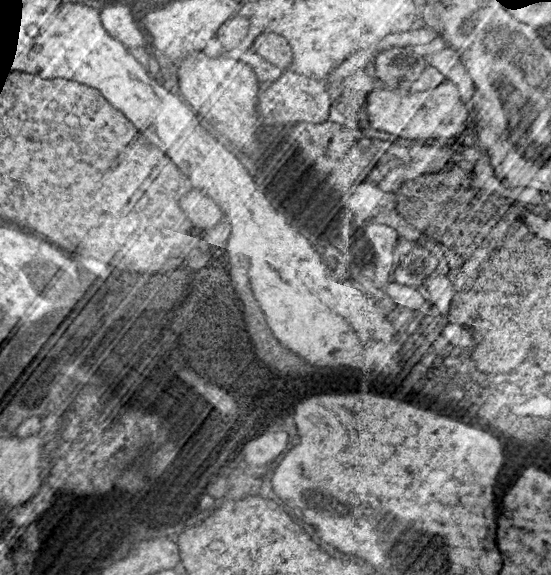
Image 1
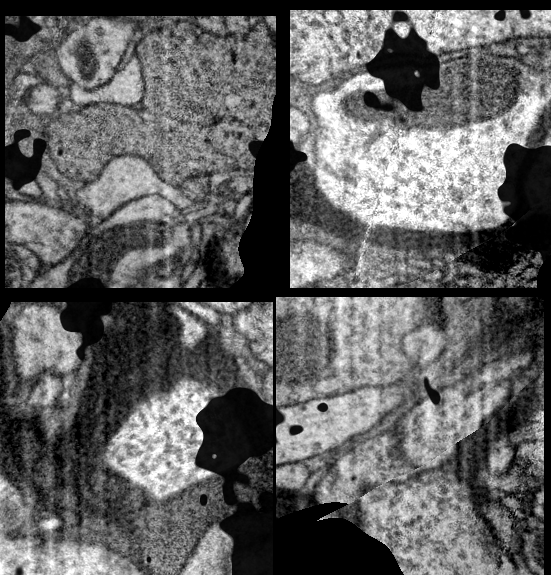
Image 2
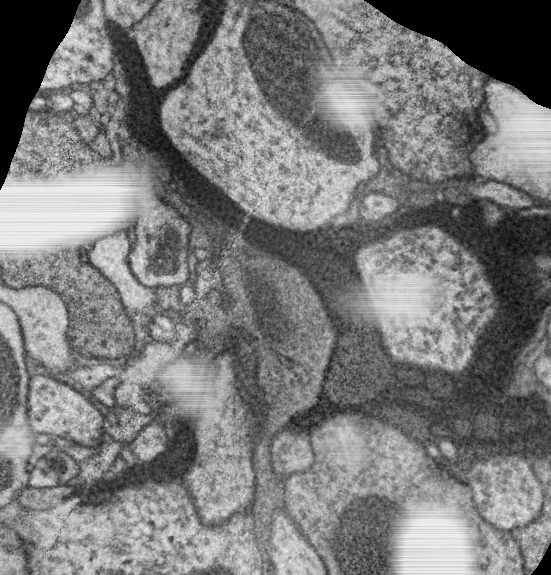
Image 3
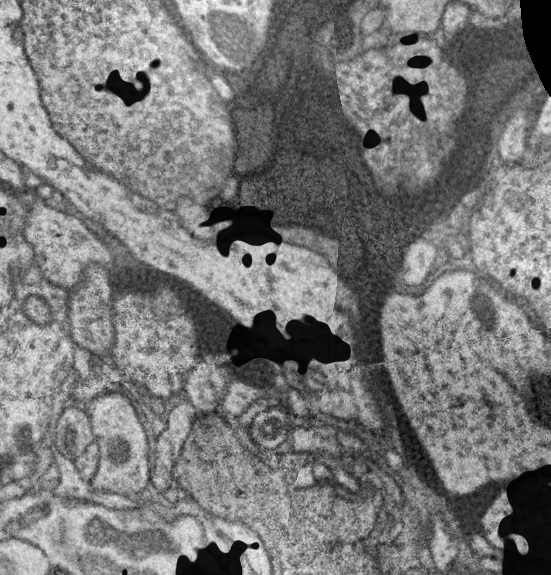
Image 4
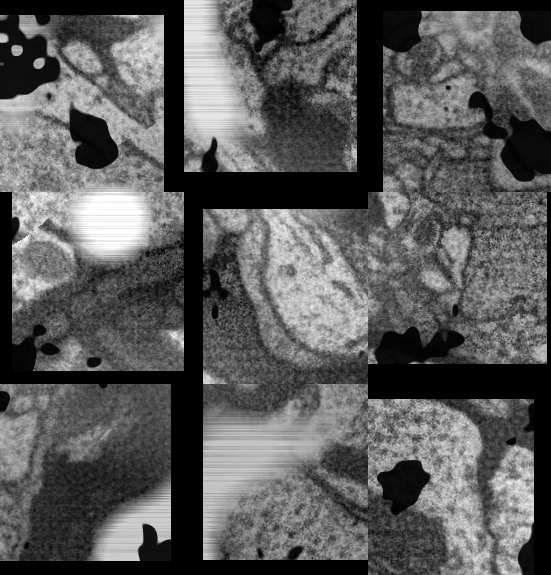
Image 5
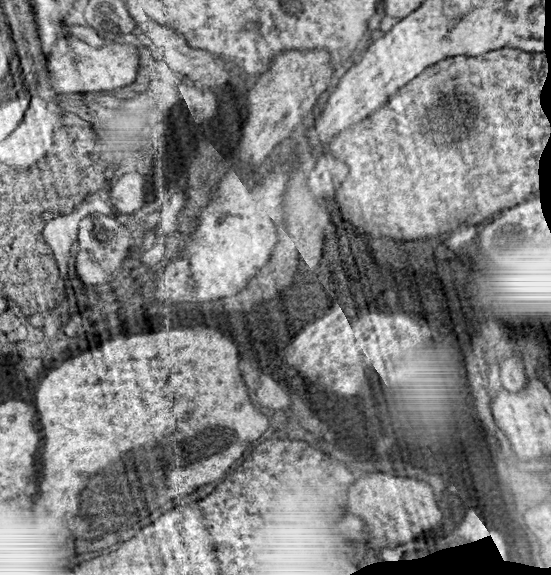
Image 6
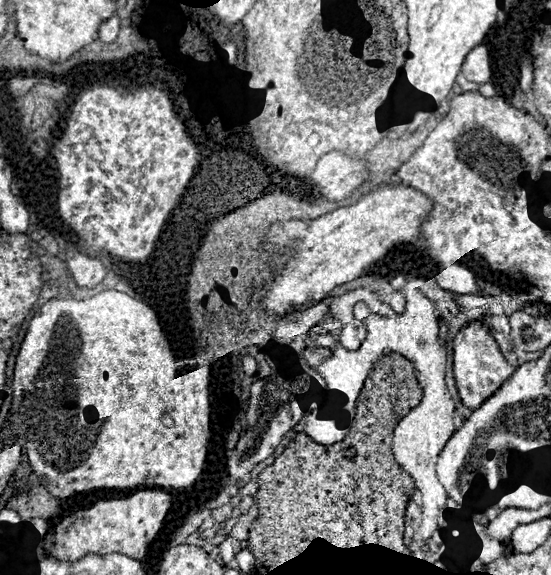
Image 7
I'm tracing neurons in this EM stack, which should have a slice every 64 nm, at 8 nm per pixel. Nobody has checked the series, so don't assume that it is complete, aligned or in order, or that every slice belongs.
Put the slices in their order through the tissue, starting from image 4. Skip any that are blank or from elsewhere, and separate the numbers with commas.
4, 1, 5, 6, 2, 3, 7

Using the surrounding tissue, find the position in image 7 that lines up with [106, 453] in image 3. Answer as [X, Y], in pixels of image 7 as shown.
[484, 305]

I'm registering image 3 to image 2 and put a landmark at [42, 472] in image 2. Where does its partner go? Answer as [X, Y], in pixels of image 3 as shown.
[489, 418]

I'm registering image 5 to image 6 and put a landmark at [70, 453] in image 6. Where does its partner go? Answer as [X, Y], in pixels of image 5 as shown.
[450, 494]

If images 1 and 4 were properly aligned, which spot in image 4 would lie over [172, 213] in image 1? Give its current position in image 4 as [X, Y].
[187, 187]

